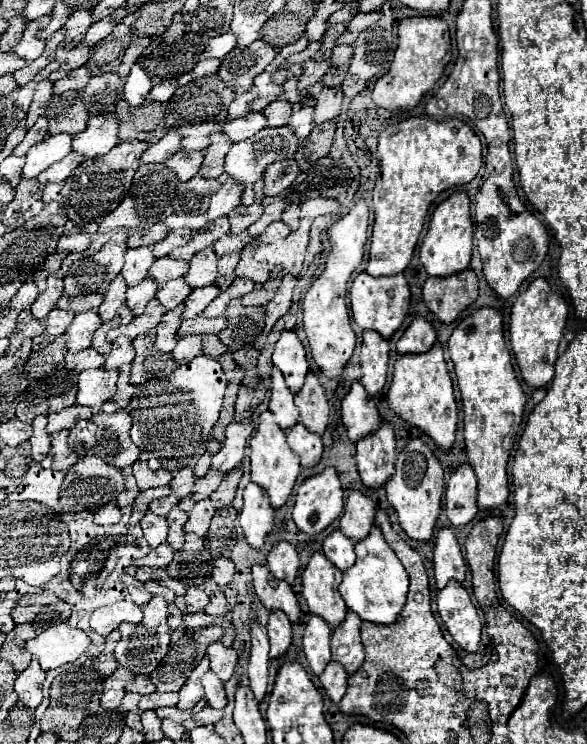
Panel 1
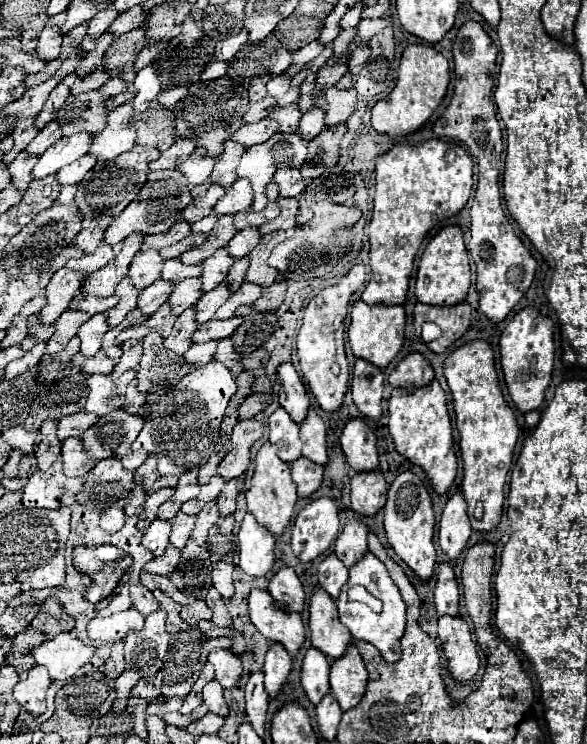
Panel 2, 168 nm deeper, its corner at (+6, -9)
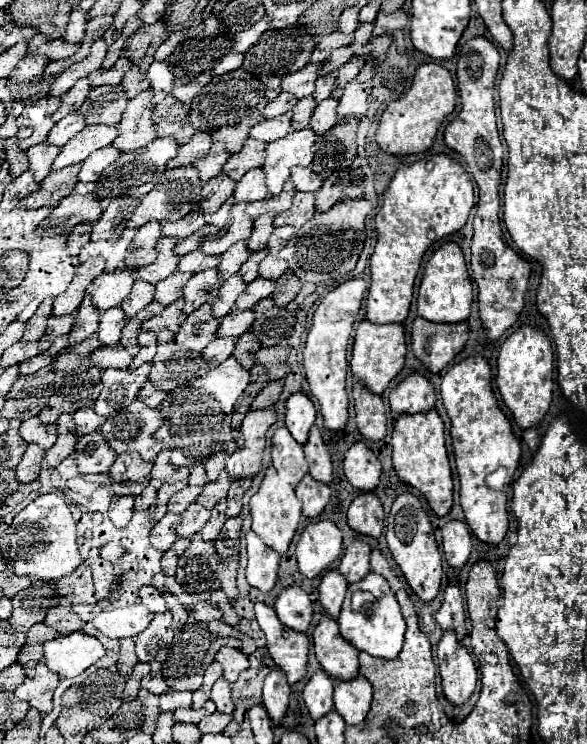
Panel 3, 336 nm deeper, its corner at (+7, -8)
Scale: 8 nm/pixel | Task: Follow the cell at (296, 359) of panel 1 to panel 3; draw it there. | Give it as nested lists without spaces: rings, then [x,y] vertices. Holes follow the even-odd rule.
[[[295,393],[285,403],[285,427],[293,435],[297,443],[305,443],[309,439],[309,431],[315,425],[315,407],[305,393]]]

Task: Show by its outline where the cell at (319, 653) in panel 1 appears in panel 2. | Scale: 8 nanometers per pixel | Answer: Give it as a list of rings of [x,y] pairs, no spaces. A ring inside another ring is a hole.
[[[310,646],[302,662],[302,688],[312,704],[318,704],[322,696],[330,692],[328,674],[330,674],[328,658],[318,648]]]

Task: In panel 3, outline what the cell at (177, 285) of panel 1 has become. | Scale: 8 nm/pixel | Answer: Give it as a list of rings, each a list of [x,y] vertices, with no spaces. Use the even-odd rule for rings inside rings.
[[[205,269],[201,273],[195,273],[189,283],[185,285],[183,291],[183,299],[185,299],[185,313],[193,313],[197,311],[197,307],[201,307],[203,303],[213,301],[219,295],[221,289],[221,279],[217,269]]]

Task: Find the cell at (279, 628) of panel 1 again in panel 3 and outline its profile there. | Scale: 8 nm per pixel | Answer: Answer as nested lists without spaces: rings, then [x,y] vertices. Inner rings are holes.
[[[273,669],[273,673],[265,677],[263,707],[267,709],[275,727],[281,727],[281,721],[287,715],[289,693],[291,689],[289,689],[289,683],[285,683],[285,673],[281,673],[281,669]]]

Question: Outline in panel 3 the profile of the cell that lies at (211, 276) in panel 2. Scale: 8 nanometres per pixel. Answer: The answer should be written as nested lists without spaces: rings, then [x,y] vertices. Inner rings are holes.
[[[239,241],[235,243],[225,255],[221,255],[221,265],[219,265],[219,275],[221,279],[229,279],[231,275],[235,275],[241,265],[247,261],[249,257],[249,249],[247,249],[247,241]]]

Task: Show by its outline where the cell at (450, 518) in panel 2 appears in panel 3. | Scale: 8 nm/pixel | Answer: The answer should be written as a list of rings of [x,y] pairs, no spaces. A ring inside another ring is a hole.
[[[449,521],[443,527],[443,553],[451,567],[463,567],[471,555],[471,535],[463,521]]]

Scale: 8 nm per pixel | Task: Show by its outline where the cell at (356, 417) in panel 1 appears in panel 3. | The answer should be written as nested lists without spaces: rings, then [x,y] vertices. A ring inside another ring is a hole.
[[[357,441],[347,453],[345,453],[345,477],[347,481],[359,489],[359,491],[373,491],[379,485],[379,477],[381,477],[381,463],[379,459],[373,455],[373,451]]]

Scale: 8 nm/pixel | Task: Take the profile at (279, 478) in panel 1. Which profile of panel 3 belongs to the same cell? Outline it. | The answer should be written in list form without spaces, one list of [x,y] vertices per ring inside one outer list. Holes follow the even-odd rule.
[[[273,467],[267,469],[259,491],[249,501],[249,509],[253,517],[253,531],[263,539],[267,547],[277,551],[279,555],[285,555],[301,523],[301,501],[295,497],[293,487],[281,483],[281,477],[277,475],[277,471],[273,471]]]

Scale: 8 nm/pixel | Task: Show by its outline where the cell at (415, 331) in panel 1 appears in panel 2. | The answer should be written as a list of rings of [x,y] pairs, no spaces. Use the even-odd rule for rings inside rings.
[[[410,352],[406,354],[390,372],[388,382],[396,388],[396,386],[406,386],[406,388],[416,388],[416,386],[424,386],[434,378],[432,366],[430,362],[420,354],[420,352]]]

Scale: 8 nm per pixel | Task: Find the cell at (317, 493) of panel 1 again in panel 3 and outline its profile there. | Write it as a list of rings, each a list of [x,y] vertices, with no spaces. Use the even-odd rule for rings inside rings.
[[[333,521],[309,523],[297,543],[297,561],[299,573],[313,579],[331,569],[331,565],[341,557],[341,531]]]

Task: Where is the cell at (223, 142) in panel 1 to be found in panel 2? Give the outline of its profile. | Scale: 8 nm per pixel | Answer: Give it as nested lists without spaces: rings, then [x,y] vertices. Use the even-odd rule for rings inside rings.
[[[226,140],[224,142],[224,152],[214,158],[216,162],[214,162],[214,170],[212,170],[210,180],[214,184],[220,184],[222,188],[230,188],[230,184],[238,178],[236,176],[236,166],[238,166],[238,160],[240,160],[242,152],[244,152],[242,144]]]

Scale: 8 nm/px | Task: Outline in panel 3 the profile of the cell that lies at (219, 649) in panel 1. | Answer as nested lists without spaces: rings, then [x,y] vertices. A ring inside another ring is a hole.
[[[221,647],[215,661],[221,663],[223,667],[223,677],[233,683],[241,671],[245,671],[249,667],[249,661],[247,661],[247,655],[241,653],[239,649],[233,649],[233,647]]]

